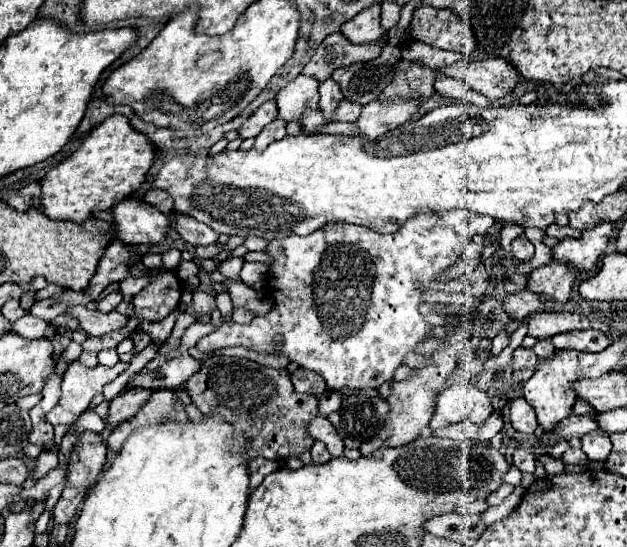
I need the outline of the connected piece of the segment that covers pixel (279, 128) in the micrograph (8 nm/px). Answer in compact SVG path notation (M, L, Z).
M275 119L271 121L267 127L263 127L263 131L257 135L255 139L255 149L265 149L271 141L277 141L277 139L283 139L287 133L285 133L285 123L283 119Z

